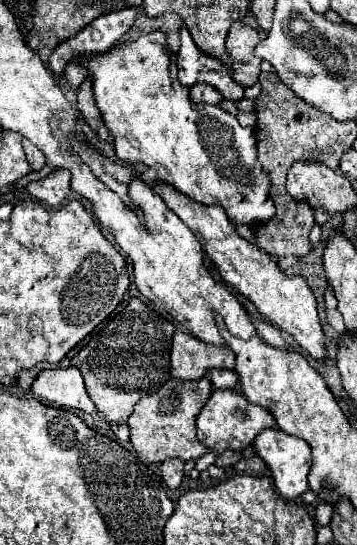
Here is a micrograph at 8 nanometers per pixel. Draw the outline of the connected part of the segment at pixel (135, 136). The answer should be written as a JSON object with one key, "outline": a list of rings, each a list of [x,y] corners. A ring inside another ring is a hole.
{"outline":[[[148,33],[134,43],[116,45],[108,53],[86,59],[86,69],[94,81],[96,105],[104,117],[106,127],[114,137],[114,151],[120,161],[142,163],[156,169],[158,179],[174,185],[180,193],[190,199],[224,207],[226,215],[234,225],[254,227],[270,221],[276,215],[274,201],[270,197],[270,177],[258,163],[256,139],[252,127],[242,127],[236,117],[218,109],[218,105],[206,105],[190,101],[190,89],[184,87],[176,77],[174,53],[164,49],[166,37],[162,33]]]}

